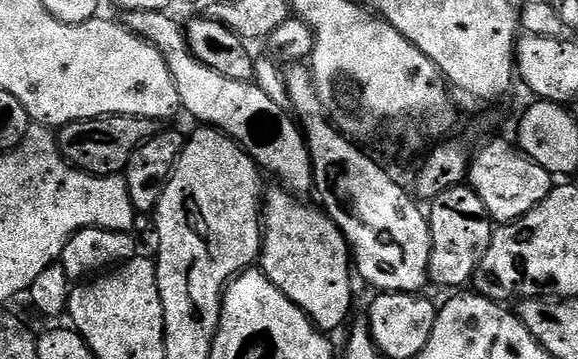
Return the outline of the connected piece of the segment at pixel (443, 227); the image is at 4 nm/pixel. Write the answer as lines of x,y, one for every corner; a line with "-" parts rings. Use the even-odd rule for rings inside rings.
463,185
461,187
453,187
452,189
444,189
444,193
440,193
440,197
436,197
428,207
428,218
430,221
430,278
431,284
435,283
438,287
458,287
454,289
462,289
465,283
469,284
473,280
474,275
478,272
478,266
482,263
484,253
488,249
488,245
492,241
494,232
496,230
495,224
492,222
489,215
486,214
484,209
484,201
480,201
478,194
474,192
474,188
469,185

